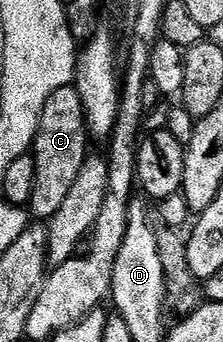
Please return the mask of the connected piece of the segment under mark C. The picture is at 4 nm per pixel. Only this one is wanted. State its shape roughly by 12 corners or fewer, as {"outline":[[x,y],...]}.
{"outline":[[75,87],[42,110],[33,217],[62,210],[89,155]]}

